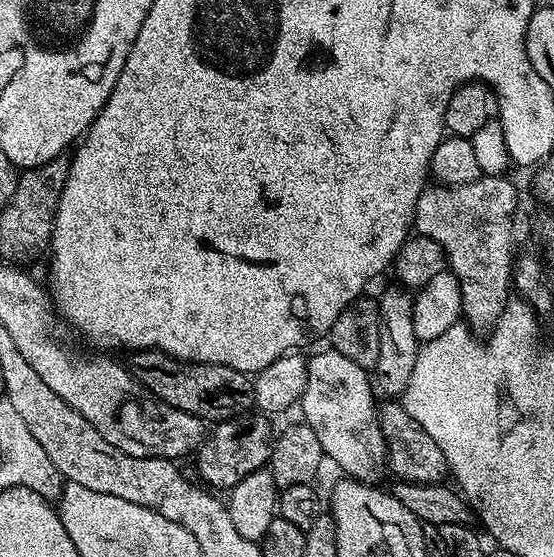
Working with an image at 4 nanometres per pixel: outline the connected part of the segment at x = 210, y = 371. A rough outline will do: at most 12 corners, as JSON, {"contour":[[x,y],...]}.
{"contour":[[157,349],[128,367],[154,396],[203,422],[254,408],[247,373]]}

